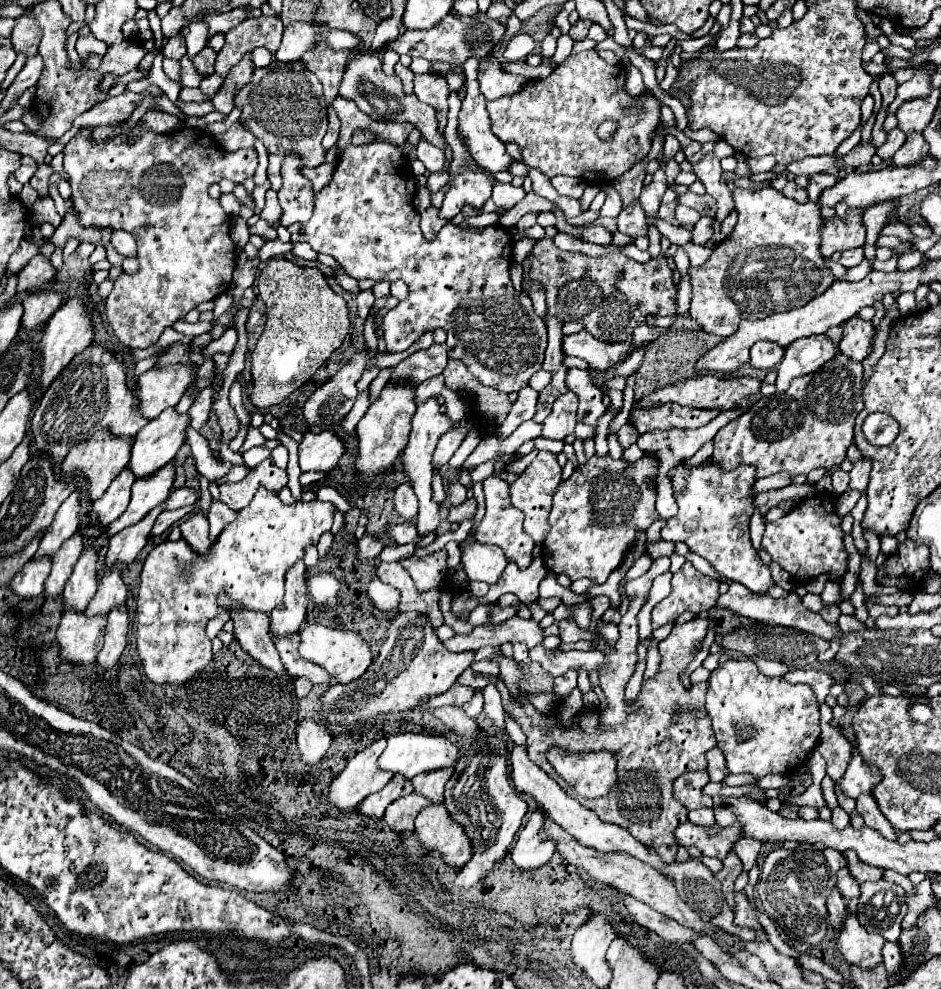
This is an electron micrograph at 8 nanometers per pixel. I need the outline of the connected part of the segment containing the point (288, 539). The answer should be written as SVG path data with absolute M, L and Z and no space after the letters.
M258 490L252 502L238 512L236 522L232 522L226 530L222 530L218 544L212 546L212 554L206 558L194 554L184 540L178 542L162 542L158 544L146 558L144 570L140 576L140 590L136 600L136 618L138 618L138 654L144 664L144 672L152 682L158 684L182 684L190 680L196 672L204 670L212 660L212 644L206 636L206 624L210 618L220 612L228 612L218 608L216 596L218 590L226 590L230 598L242 602L250 610L270 612L282 606L284 596L284 576L286 570L304 556L304 548L308 544L316 544L318 538L330 530L334 504L330 502L298 502L286 506L278 500L278 494L270 490Z

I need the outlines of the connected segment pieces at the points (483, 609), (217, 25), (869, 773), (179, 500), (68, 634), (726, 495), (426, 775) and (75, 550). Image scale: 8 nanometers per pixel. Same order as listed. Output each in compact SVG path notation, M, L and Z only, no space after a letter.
M489 604L480 605L470 612L468 622L476 627L485 624L489 618Z
M234 8L234 10L224 12L224 14L208 14L204 17L197 15L191 19L191 22L204 20L209 29L208 40L210 40L214 34L226 34L230 28L238 26L246 18L248 18L246 8Z
M858 752L852 754L850 762L848 762L848 770L840 780L840 788L844 794L858 798L860 794L872 794L872 790L876 788L876 784L882 780L882 774L878 772L878 768L868 766L862 756Z
M194 488L172 490L168 500L166 500L166 510L176 510L176 508L182 508L182 506L188 506L188 504L196 504L198 498L200 498L200 494Z
M66 608L56 634L62 646L62 658L84 666L96 662L96 656L102 650L104 626L106 616L86 616L84 612Z
M706 460L700 466L686 470L684 462L680 462L674 470L670 470L670 480L678 502L678 514L672 516L662 528L662 540L684 542L690 552L706 558L718 574L726 576L726 580L740 582L756 594L764 594L770 586L774 586L770 570L762 564L748 532L750 516L754 514L754 466L740 464L738 468L726 472L714 460Z
M448 766L448 768L438 768L432 772L422 772L422 774L414 776L412 778L414 792L430 798L434 804L442 802L444 800L444 786L450 780L452 772L454 772L454 766Z
M78 528L62 546L60 550L52 556L52 572L46 580L46 596L54 596L54 594L62 594L66 580L70 578L70 570L74 566L74 562L78 560L78 554L82 552L84 544L82 544L82 530Z

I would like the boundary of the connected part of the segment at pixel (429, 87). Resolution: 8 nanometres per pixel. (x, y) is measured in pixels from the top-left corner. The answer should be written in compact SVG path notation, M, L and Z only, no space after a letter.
M418 74L414 78L414 92L418 100L430 104L436 110L438 132L444 134L446 128L446 114L448 114L448 84L440 74Z

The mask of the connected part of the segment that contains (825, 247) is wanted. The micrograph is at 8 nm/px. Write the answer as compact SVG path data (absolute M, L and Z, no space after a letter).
M848 208L844 218L836 214L832 220L824 220L820 244L820 252L824 254L824 258L830 258L834 252L864 246L866 242L866 226L862 222L864 212L866 210L860 208Z

